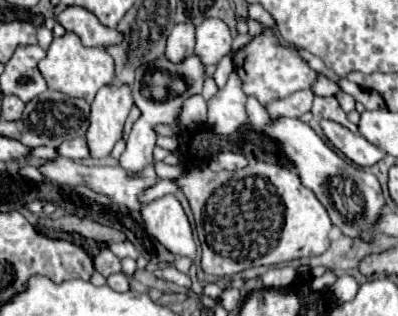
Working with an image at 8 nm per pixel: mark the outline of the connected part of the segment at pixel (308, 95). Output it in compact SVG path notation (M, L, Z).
M305 90L305 92L295 92L291 96L287 96L287 98L273 100L271 104L265 106L265 110L271 116L271 120L277 120L277 118L299 118L305 112L311 110L311 102L313 102L313 92Z

